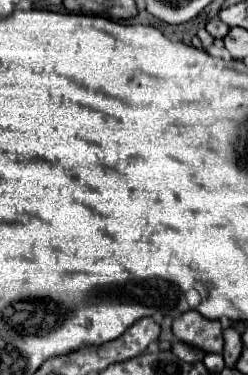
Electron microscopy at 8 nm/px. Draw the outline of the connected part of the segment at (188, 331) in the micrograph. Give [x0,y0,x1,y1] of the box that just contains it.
[173,311,223,353]

